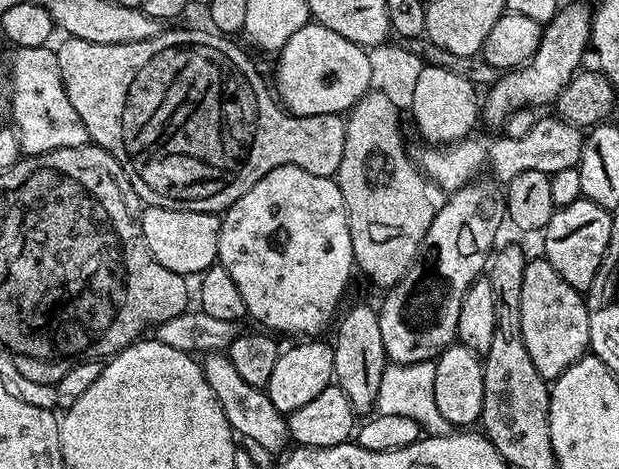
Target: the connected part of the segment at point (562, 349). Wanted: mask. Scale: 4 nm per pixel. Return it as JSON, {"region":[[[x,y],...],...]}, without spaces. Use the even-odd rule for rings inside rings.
{"region":[[[545,256],[537,257],[527,261],[524,284],[520,284],[520,332],[524,332],[524,348],[536,364],[536,372],[553,380],[589,351],[588,308],[585,297],[548,264]]]}

